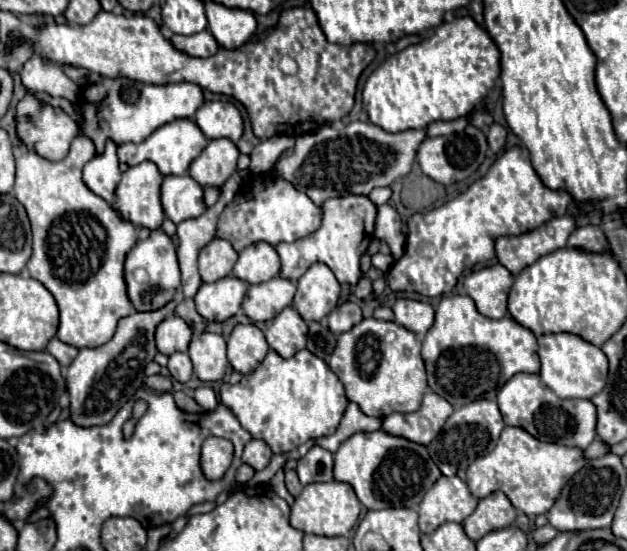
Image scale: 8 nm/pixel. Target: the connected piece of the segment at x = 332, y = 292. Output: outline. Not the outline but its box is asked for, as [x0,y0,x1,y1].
[292,263,340,321]

